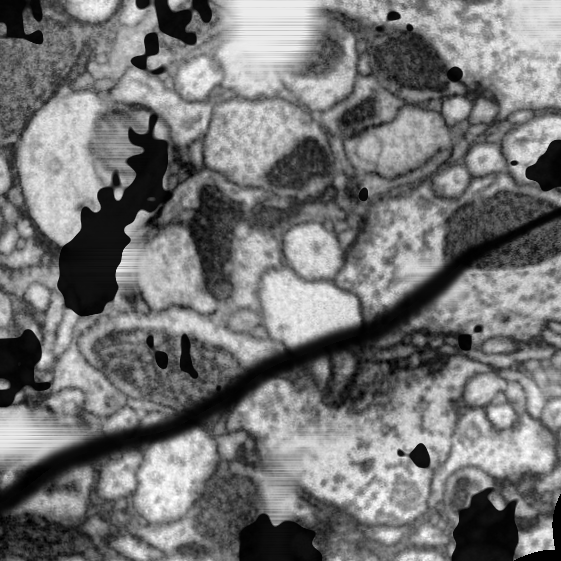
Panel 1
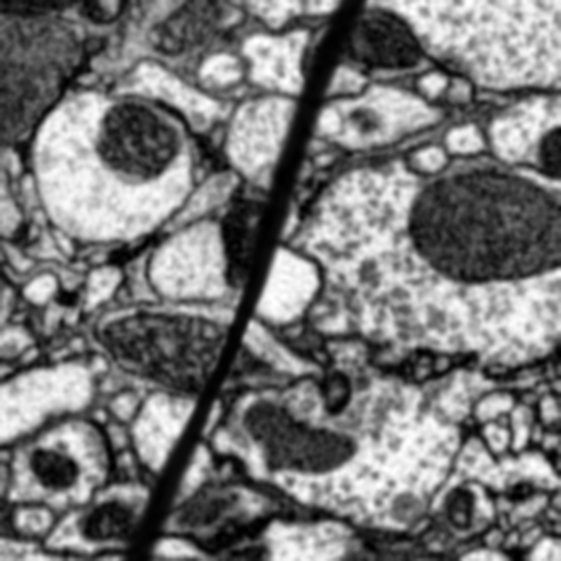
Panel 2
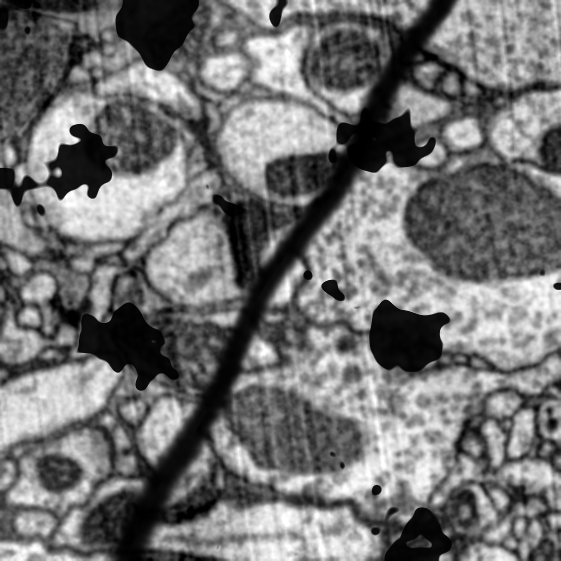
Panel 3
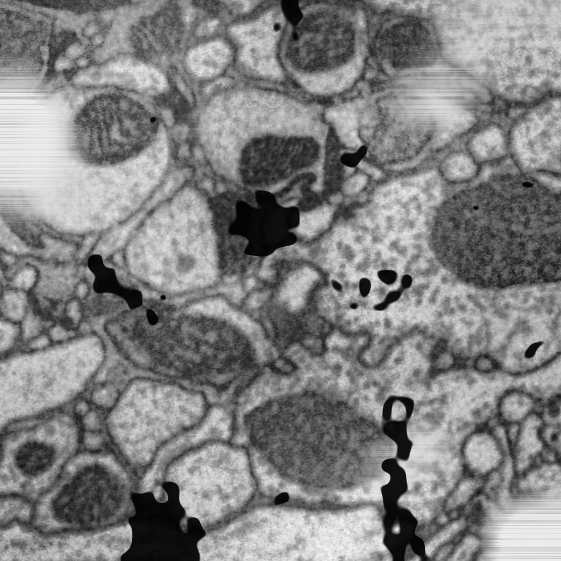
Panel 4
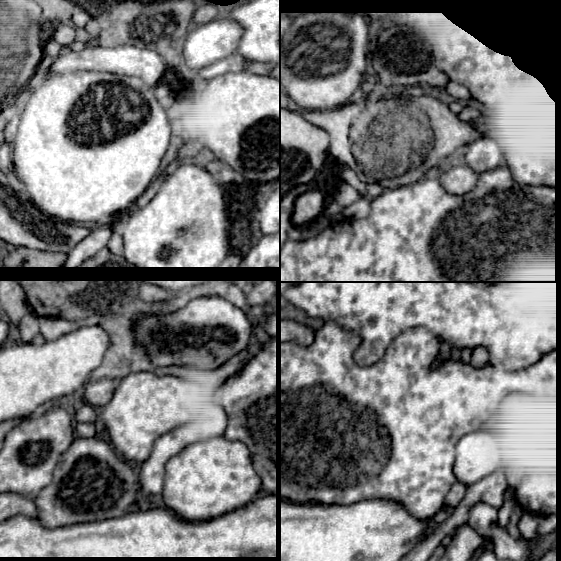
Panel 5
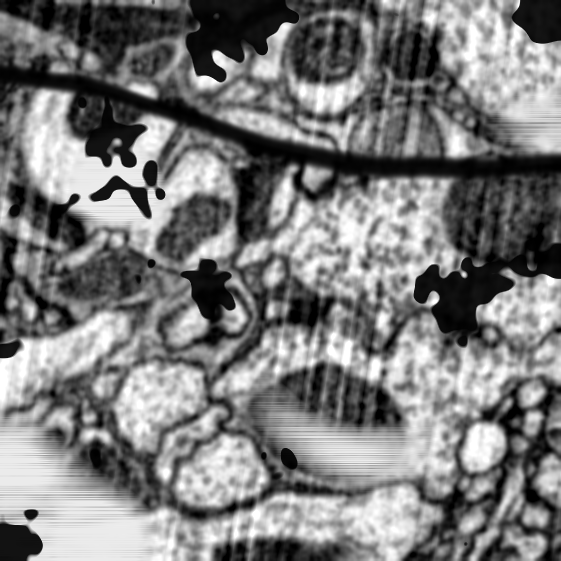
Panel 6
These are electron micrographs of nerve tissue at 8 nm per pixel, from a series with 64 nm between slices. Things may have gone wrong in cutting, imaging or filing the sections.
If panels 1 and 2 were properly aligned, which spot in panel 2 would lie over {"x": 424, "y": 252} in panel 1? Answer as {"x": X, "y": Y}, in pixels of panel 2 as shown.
{"x": 390, "y": 219}

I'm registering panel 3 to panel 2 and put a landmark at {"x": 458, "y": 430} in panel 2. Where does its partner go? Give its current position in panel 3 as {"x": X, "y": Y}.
{"x": 459, "y": 429}

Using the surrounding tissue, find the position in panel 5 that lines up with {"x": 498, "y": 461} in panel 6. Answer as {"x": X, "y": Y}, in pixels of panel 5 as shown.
{"x": 491, "y": 472}

